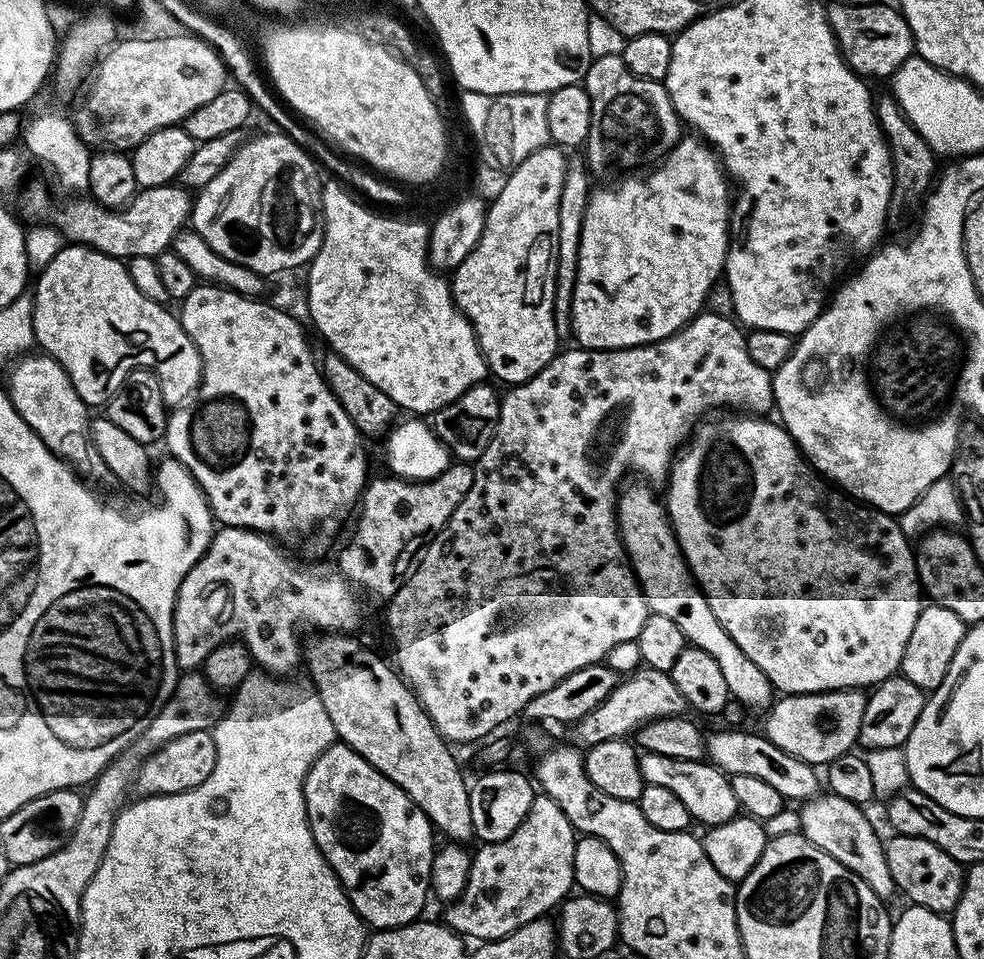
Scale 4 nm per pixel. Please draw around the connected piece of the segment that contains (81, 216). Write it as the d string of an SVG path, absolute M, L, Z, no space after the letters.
M179 184L140 188L123 208L107 208L91 198L68 200L50 217L65 241L97 248L107 256L157 256L169 251L177 233L191 217L194 203L191 193Z

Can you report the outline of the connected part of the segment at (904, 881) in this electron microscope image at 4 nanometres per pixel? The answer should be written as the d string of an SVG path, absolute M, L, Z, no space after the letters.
M892 834L889 837L884 845L884 853L886 866L890 866L890 874L897 889L901 893L905 892L915 907L929 908L941 914L955 912L964 889L965 869L962 865L954 858L950 858L946 850L934 846L934 842L926 842L926 838L899 834Z

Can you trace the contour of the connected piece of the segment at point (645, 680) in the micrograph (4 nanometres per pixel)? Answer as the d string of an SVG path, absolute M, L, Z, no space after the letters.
M641 666L635 672L625 675L616 685L616 689L605 698L590 714L577 720L575 743L580 746L591 746L598 742L615 740L635 733L636 729L649 724L651 720L667 716L685 715L686 705L682 694L678 694L678 686L674 686L671 675L659 672L647 666Z

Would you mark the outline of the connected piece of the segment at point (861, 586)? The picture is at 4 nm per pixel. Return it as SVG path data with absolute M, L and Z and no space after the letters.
M724 410L719 414L705 415L691 429L686 443L679 449L678 455L673 459L670 475L666 480L667 484L668 500L666 499L666 511L668 513L668 521L672 523L672 531L675 532L676 540L680 543L680 552L684 555L684 560L692 572L692 577L704 592L706 602L710 602L710 610L714 610L714 618L718 618L718 622L722 622L726 634L730 634L730 638L734 638L734 642L738 642L742 654L746 654L746 658L750 658L750 662L754 662L754 666L758 666L758 670L762 670L762 674L766 674L766 678L772 683L772 687L777 693L810 694L811 692L833 692L843 688L868 690L877 684L881 684L886 678L899 673L902 654L906 654L906 642L910 642L910 634L914 631L914 622L918 622L918 614L922 607L922 589L920 587L920 576L916 572L916 554L913 545L910 543L909 537L905 536L903 530L901 530L900 521L897 517L889 516L887 512L880 512L876 508L870 508L867 504L861 504L859 500L853 500L851 496L825 480L808 463L804 453L792 441L791 434L779 423L773 422L771 424L768 418L761 418L756 414L737 414L732 410Z

